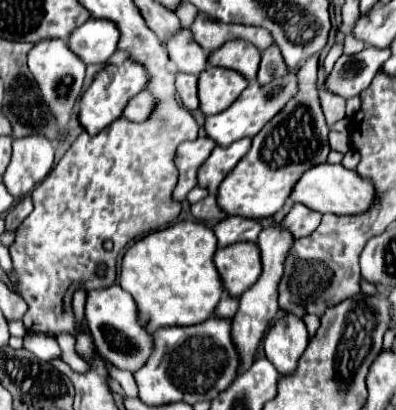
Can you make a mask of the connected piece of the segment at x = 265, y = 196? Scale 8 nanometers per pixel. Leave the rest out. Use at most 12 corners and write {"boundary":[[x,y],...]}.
{"boundary":[[316,70],[222,180],[234,216],[278,212],[330,152]]}

